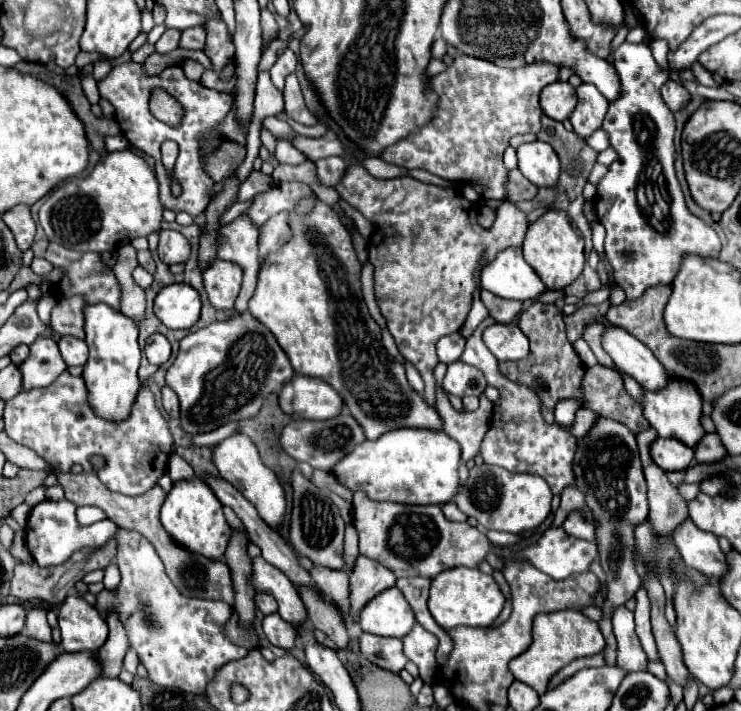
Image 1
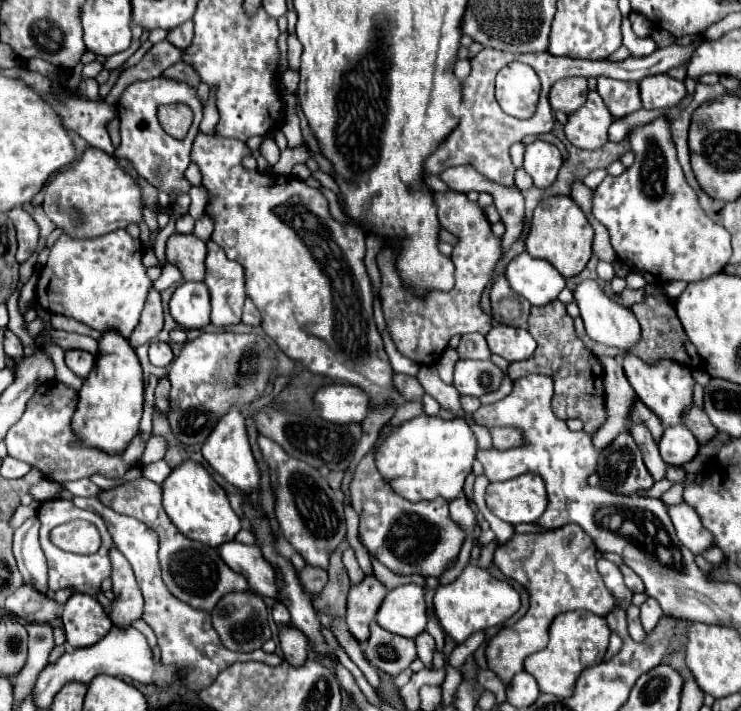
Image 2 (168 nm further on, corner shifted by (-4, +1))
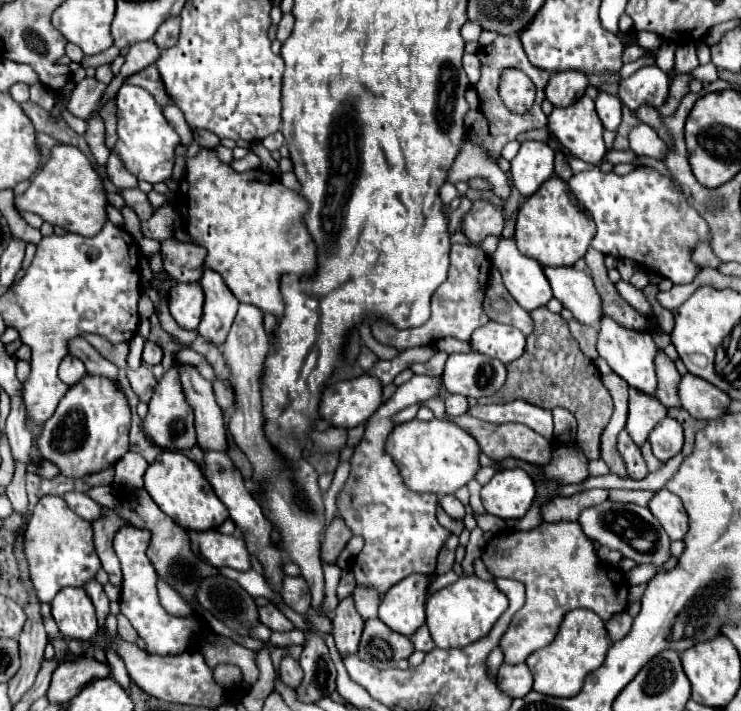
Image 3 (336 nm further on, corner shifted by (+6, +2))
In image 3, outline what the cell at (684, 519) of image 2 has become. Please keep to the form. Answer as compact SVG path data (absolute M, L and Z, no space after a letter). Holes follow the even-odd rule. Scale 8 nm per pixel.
M666 488L658 490L656 496L650 500L648 508L658 518L662 528L668 532L670 540L682 540L688 532L688 516L680 502L680 498Z

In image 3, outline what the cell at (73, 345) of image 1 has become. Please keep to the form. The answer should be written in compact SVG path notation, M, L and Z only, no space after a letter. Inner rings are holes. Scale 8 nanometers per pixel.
M68 354L68 356L60 362L58 376L60 376L60 380L66 382L68 386L76 384L84 374L86 374L86 368L84 368L84 362L80 362L80 358L74 358L74 356Z

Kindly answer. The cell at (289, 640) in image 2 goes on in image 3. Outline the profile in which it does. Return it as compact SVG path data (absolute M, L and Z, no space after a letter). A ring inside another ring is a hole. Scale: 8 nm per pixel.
M290 656L282 658L282 662L280 662L280 678L282 678L282 682L284 682L286 686L290 686L290 688L298 686L300 680L302 680L302 676L304 676L304 674L302 674L302 668L300 668L298 660L294 660L294 658L290 658Z

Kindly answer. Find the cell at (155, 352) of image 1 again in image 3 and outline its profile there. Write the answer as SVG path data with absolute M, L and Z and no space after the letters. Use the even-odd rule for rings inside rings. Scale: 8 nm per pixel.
M146 342L146 344L144 344L142 360L144 360L148 366L160 364L160 362L162 362L162 356L164 356L164 352L162 352L162 348L160 348L158 344L154 344L154 342Z

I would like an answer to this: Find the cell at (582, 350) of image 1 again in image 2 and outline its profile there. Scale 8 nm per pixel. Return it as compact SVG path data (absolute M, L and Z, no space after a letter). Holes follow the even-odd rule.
M600 357L600 361L604 367L608 421L592 435L592 443L598 451L606 449L616 439L616 435L628 431L630 409L636 403L634 399L638 399L622 371L622 365L612 357Z

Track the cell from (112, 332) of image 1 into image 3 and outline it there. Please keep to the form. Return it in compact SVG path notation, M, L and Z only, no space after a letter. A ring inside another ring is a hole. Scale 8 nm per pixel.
M84 374L84 378L80 378L80 384L76 382L76 386L72 386L66 392L66 396L60 400L60 404L58 404L56 412L52 414L52 418L44 422L42 434L38 438L40 452L48 462L56 464L64 476L82 478L84 474L92 474L92 472L108 468L110 464L116 464L128 452L130 422L132 422L130 406L128 406L126 394L122 392L120 384L112 382L110 378Z

